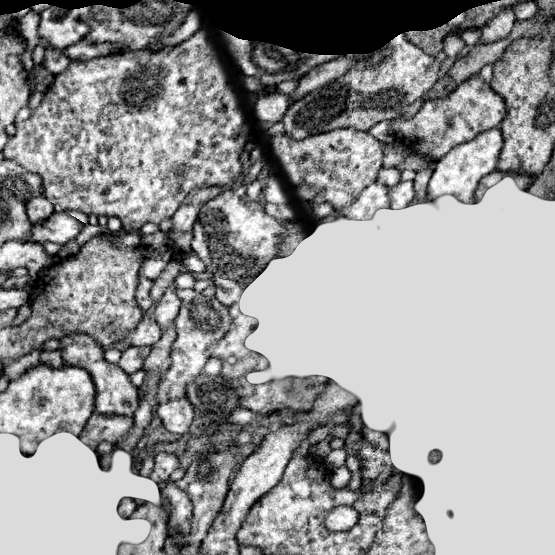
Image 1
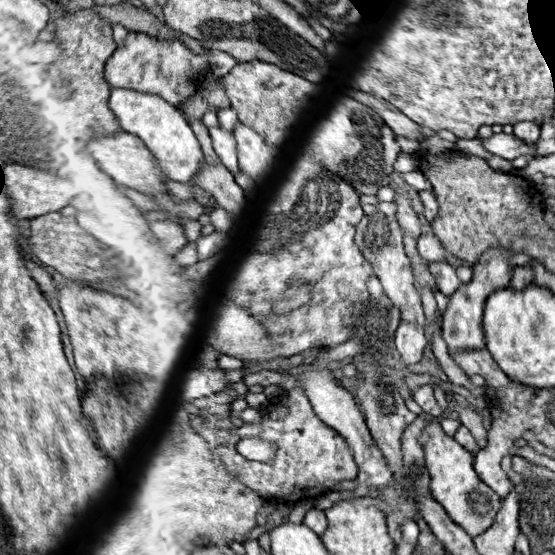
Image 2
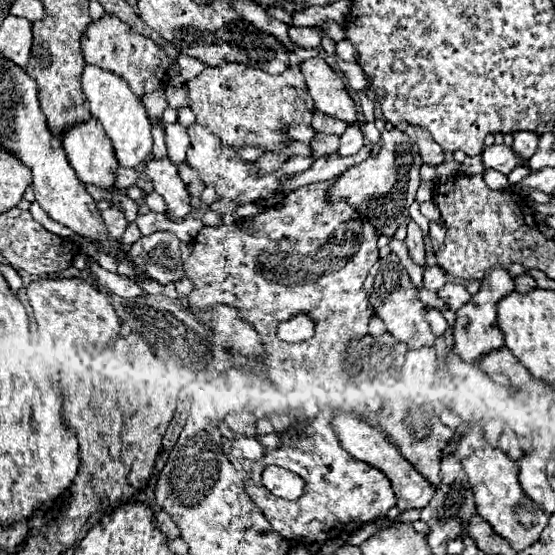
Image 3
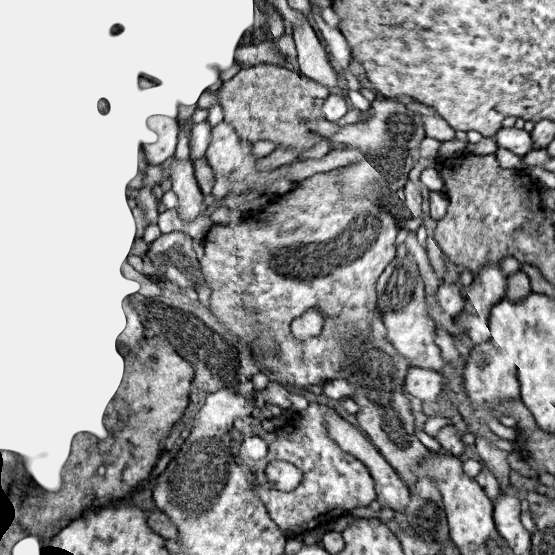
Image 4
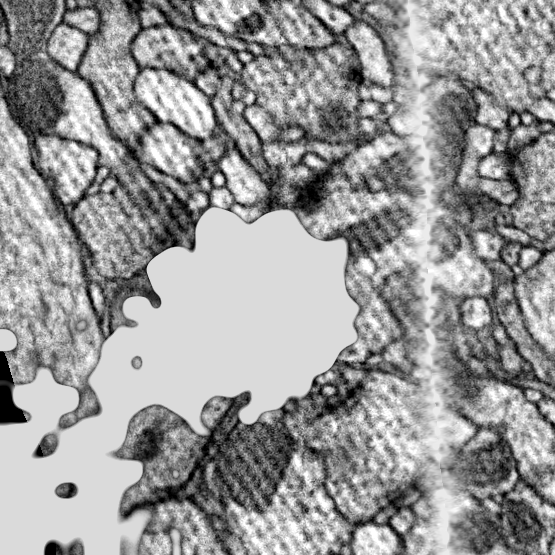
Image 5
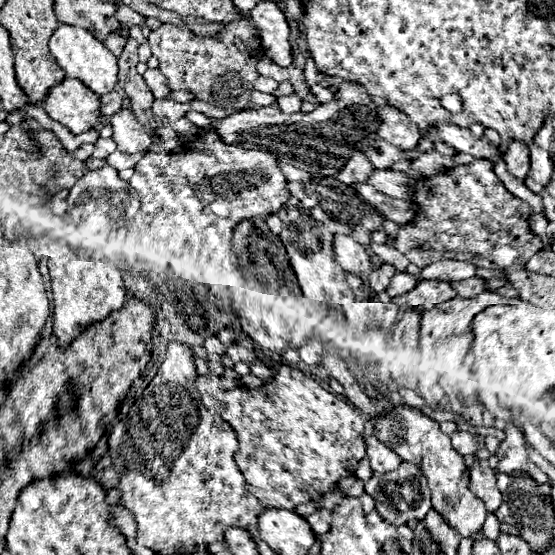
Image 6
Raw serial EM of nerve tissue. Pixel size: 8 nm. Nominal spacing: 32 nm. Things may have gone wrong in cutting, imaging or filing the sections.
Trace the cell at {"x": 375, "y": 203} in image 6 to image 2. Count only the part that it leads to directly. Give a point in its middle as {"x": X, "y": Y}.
{"x": 432, "y": 206}

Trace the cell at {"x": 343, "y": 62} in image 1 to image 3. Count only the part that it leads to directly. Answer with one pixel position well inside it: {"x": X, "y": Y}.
{"x": 254, "y": 13}

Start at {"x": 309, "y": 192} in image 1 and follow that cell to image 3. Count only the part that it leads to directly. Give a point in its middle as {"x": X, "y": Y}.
{"x": 305, "y": 133}

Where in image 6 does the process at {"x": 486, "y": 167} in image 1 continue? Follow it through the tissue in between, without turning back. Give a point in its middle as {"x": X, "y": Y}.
{"x": 86, "y": 59}

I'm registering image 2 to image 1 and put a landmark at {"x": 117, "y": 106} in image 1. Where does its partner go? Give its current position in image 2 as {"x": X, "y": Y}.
{"x": 470, "y": 29}

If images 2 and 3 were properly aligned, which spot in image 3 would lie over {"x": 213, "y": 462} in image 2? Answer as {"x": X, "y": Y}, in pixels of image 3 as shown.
{"x": 239, "y": 497}

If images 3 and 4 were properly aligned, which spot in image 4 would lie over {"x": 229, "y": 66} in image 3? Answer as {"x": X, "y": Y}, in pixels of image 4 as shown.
{"x": 262, "y": 66}

